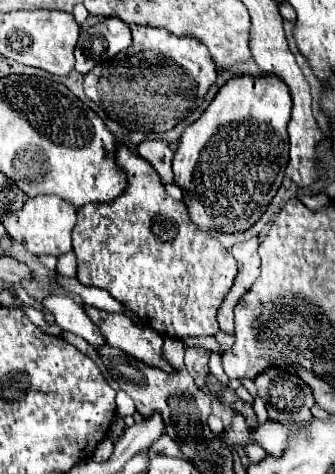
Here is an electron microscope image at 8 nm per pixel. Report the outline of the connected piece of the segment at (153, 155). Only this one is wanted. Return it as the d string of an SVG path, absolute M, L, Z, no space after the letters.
M144 141L138 145L138 153L158 171L162 183L172 183L172 149L164 141Z

